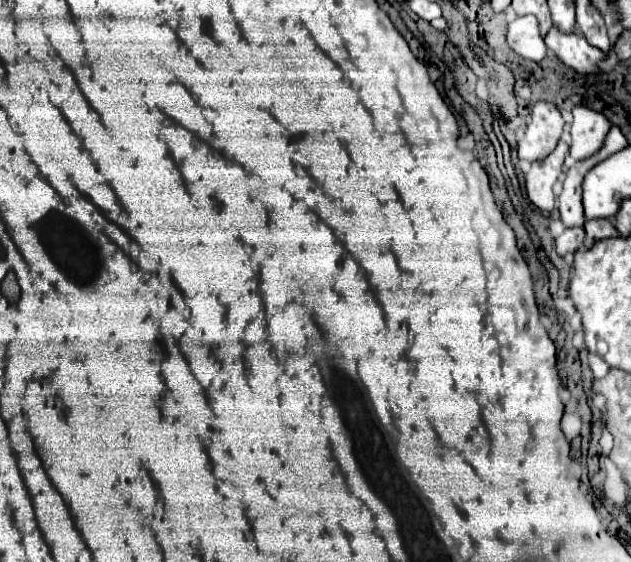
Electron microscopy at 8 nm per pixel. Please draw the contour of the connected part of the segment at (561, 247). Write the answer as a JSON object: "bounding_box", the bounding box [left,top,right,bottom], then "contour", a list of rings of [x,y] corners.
{"bounding_box":[555,226,585,256],"contour":[[[575,226],[575,228],[567,228],[561,236],[555,238],[555,246],[557,246],[557,254],[565,256],[569,252],[577,252],[583,246],[585,240],[585,230],[583,226]]]}

